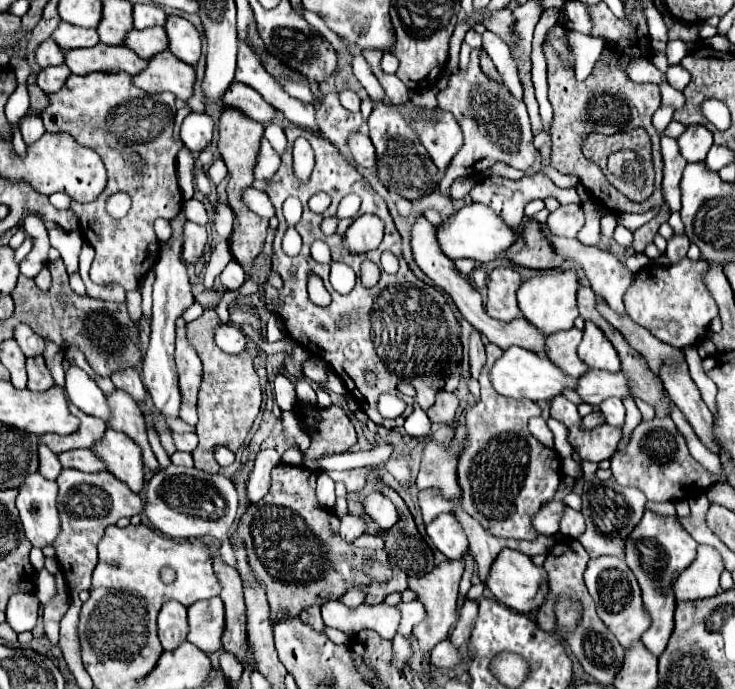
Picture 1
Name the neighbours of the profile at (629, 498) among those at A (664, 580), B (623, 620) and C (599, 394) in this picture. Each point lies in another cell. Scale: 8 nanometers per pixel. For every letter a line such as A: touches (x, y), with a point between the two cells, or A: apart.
A: touches (631, 533)
B: touches (607, 555)
C: apart

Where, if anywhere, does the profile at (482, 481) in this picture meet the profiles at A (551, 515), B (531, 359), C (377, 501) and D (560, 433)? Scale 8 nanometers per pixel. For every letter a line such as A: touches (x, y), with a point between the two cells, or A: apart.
A: touches (536, 513)
B: touches (500, 393)
C: apart
D: touches (557, 453)

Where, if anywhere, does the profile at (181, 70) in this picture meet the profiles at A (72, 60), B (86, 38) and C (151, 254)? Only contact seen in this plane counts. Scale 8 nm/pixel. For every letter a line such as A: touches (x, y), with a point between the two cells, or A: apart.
A: touches (141, 70)
B: apart
C: touches (152, 93)

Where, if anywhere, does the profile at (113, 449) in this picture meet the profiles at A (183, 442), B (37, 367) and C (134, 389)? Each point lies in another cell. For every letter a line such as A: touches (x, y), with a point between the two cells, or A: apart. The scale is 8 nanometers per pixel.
A: apart
B: apart
C: apart

